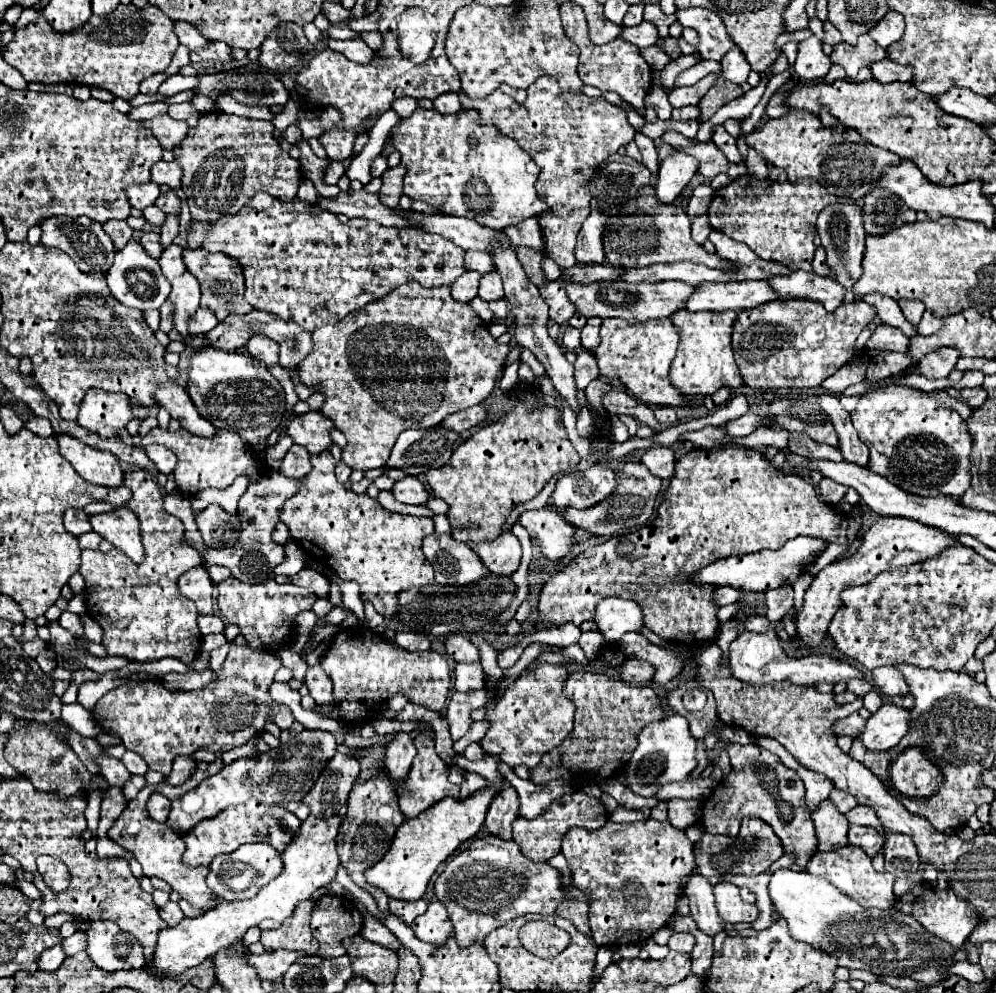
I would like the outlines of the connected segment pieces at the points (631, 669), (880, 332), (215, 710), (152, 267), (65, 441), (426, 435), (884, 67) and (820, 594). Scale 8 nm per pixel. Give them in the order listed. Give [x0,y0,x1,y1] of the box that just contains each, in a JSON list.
[[621,659,653,685],[865,325,911,355],[91,643,293,777],[107,239,171,311],[55,435,123,487],[389,425,461,475],[869,59,911,83],[795,517,955,647]]

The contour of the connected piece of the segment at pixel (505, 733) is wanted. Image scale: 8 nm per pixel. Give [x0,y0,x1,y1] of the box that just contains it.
[481,663,575,767]

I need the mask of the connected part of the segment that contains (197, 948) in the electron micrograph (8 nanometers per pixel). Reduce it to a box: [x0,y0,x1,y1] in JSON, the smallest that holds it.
[145,815,343,977]

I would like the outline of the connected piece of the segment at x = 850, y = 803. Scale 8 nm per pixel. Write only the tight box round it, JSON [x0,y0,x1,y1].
[829,787,859,813]

